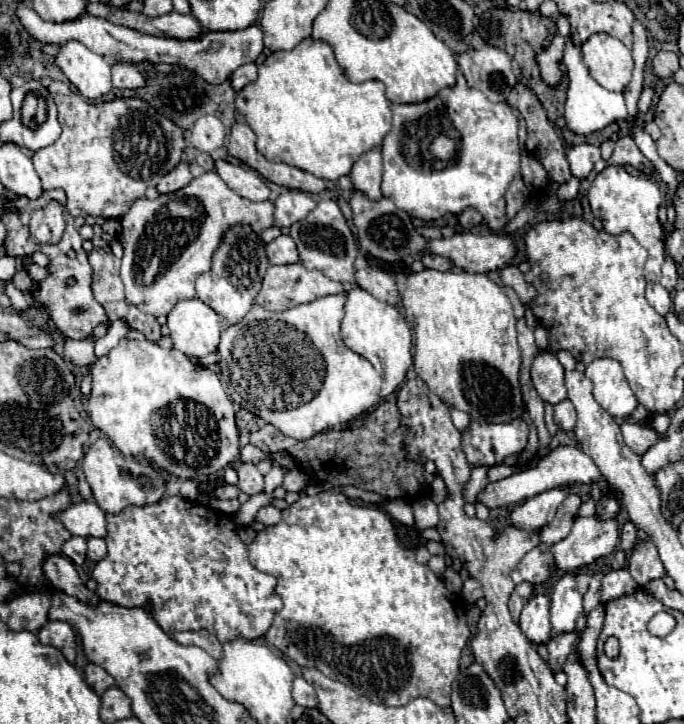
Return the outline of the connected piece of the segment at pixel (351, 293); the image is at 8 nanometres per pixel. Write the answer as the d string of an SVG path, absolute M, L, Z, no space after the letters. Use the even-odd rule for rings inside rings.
M348 284L346 292L348 292L348 302L346 302L346 316L342 320L342 340L350 350L358 354L376 352L376 356L382 360L384 386L382 386L380 398L384 400L400 388L400 384L406 378L408 368L414 364L412 330L408 322L404 320L404 316L396 310L396 306L376 300L372 294L368 294L356 284Z

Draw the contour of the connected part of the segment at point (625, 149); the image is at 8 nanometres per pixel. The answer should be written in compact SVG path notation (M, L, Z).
M624 136L616 142L616 150L610 156L608 164L618 164L618 166L630 166L634 170L640 170L644 174L648 174L652 170L652 164L642 156L642 152L638 150L638 146L634 144L634 140L630 136Z

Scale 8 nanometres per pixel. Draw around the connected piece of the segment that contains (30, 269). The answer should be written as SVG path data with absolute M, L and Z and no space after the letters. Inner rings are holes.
M30 262L30 264L24 264L24 270L30 274L30 278L36 282L36 284L40 284L50 272L48 272L48 268L42 268L42 266L36 266L34 262Z

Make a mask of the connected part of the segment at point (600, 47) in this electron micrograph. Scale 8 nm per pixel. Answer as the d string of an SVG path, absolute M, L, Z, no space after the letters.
M594 34L582 46L582 60L590 76L612 92L624 92L630 84L634 60L632 52L608 34Z

